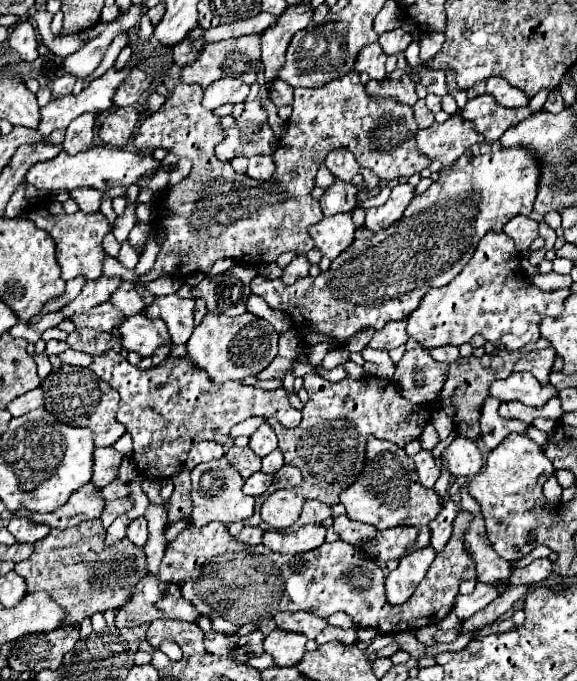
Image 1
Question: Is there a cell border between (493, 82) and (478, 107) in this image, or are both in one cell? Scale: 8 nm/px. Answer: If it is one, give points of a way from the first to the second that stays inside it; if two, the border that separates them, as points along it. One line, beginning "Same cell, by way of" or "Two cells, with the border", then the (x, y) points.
Two cells, with the border (486, 93), (492, 95), (500, 105), (507, 108), (528, 106)

